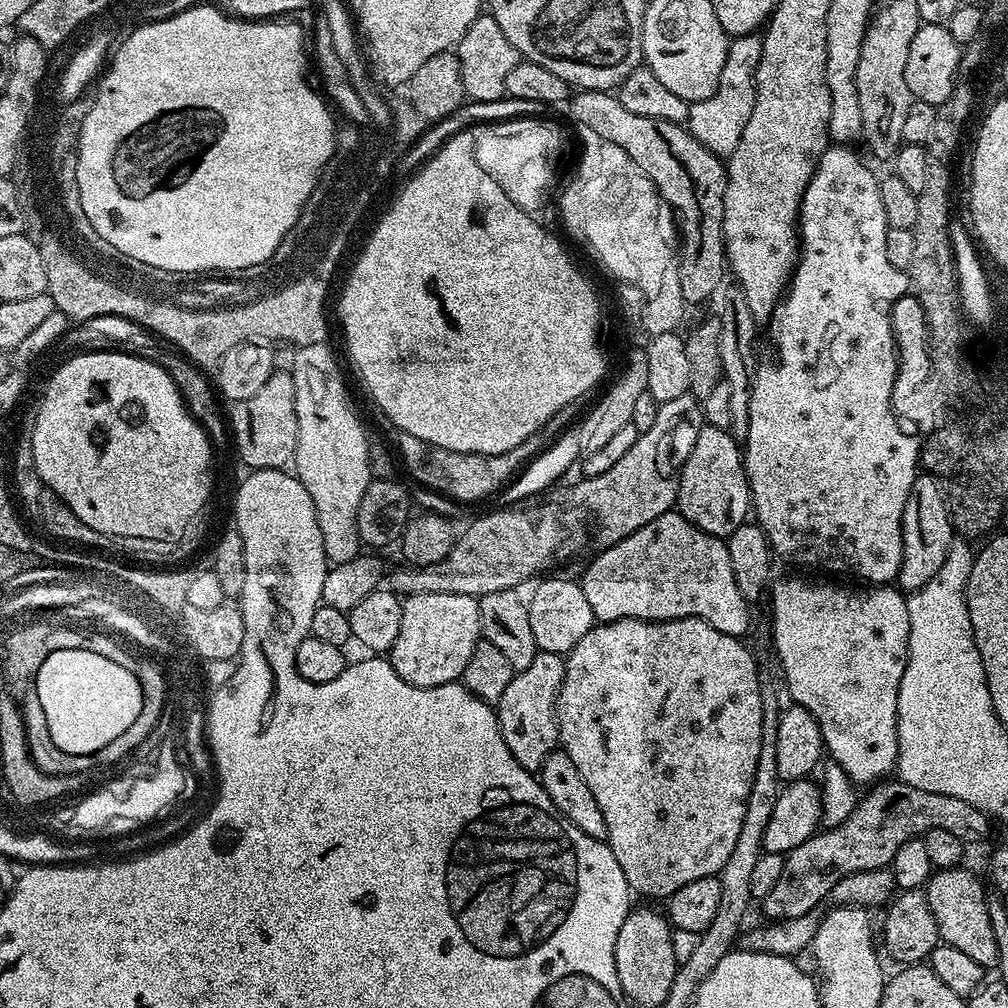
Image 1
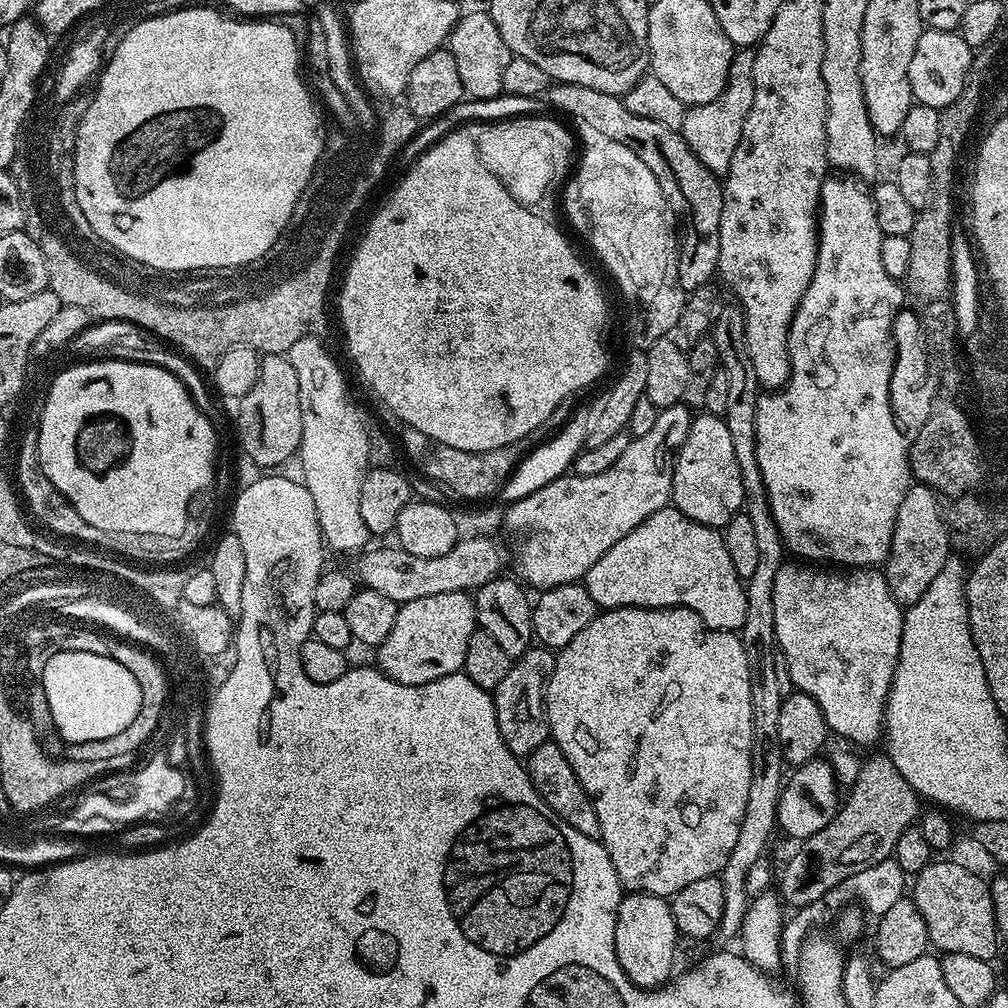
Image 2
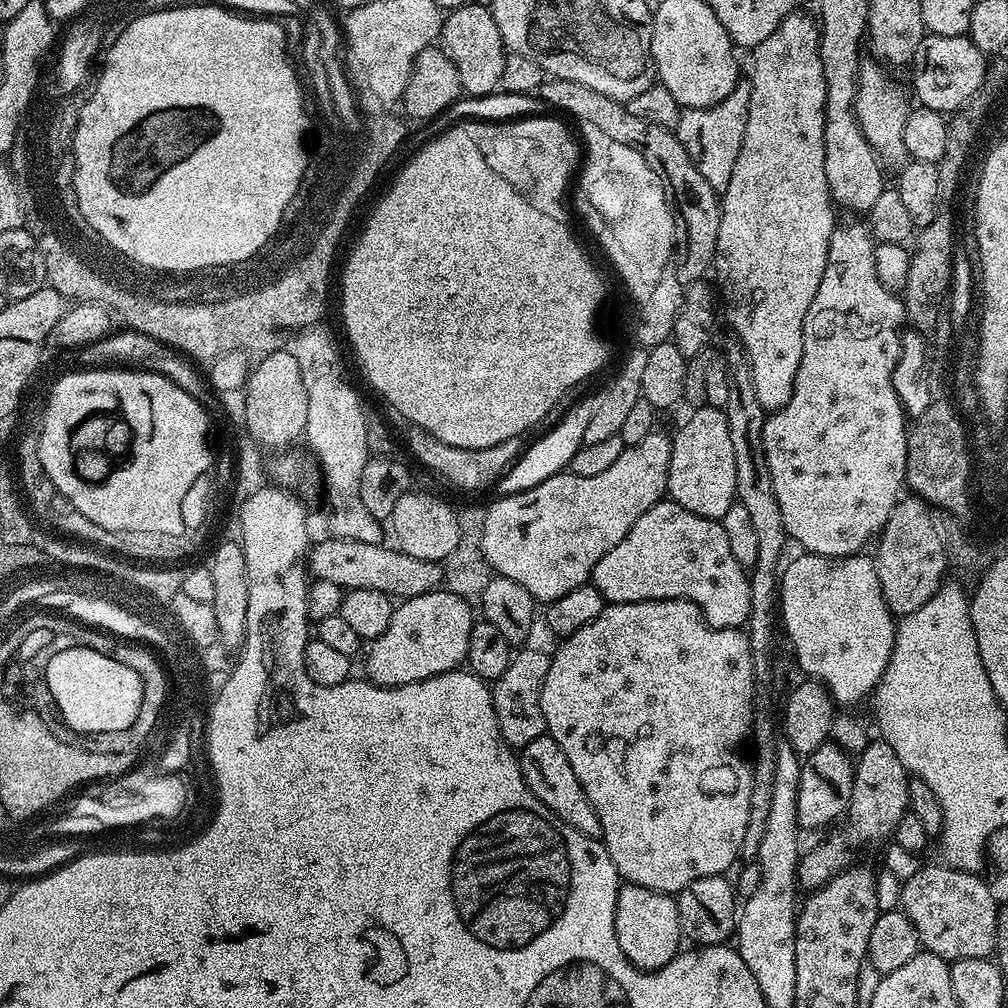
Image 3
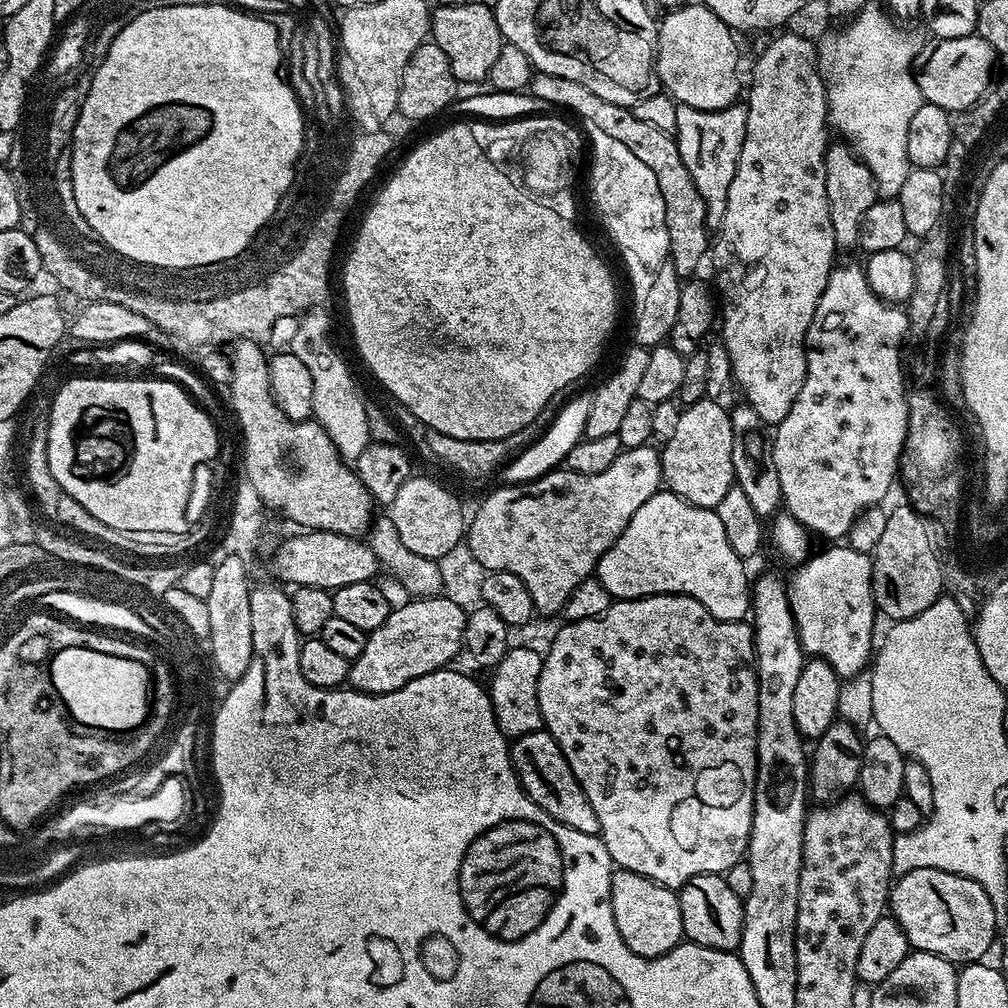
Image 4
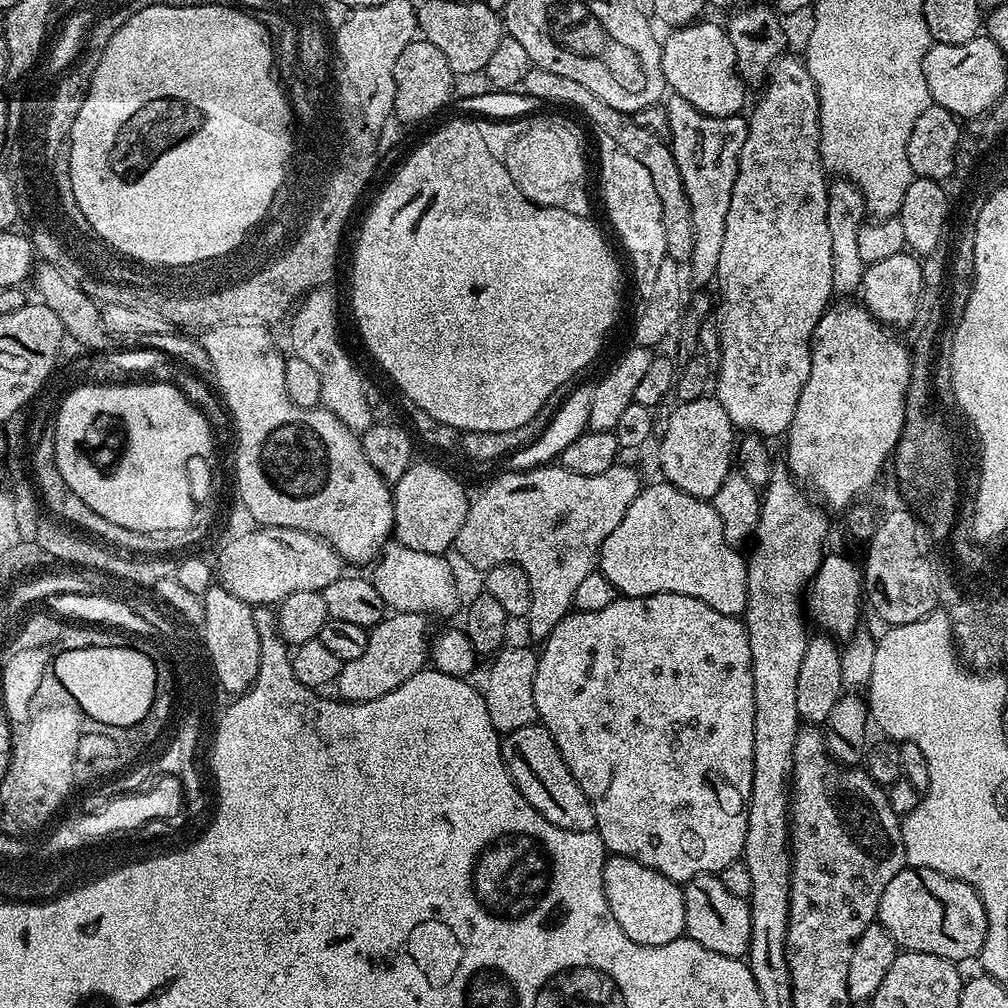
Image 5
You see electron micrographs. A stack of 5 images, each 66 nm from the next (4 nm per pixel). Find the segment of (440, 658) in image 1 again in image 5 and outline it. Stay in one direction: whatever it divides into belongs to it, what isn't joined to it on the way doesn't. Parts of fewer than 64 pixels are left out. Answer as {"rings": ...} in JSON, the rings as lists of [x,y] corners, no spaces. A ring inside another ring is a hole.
{"rings":[[[393,611],[385,615],[384,619],[369,631],[366,654],[341,663],[334,685],[335,695],[347,703],[361,704],[374,698],[382,698],[382,694],[390,694],[390,690],[402,686],[406,678],[425,667],[430,644],[427,639],[424,641],[424,622],[425,617],[418,613]]]}

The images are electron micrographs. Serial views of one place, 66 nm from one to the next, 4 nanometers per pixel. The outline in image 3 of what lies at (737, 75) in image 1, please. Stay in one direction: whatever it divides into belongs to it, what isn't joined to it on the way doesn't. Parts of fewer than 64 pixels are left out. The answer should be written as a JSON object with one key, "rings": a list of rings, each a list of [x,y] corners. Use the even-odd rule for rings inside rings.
{"rings":[[[738,82],[734,90],[722,102],[709,108],[685,108],[680,121],[674,129],[676,137],[682,142],[690,162],[710,182],[718,194],[730,186],[730,174],[734,174],[734,162],[738,162],[738,150],[742,150],[742,138],[746,134],[746,118],[750,114],[751,83]]]}

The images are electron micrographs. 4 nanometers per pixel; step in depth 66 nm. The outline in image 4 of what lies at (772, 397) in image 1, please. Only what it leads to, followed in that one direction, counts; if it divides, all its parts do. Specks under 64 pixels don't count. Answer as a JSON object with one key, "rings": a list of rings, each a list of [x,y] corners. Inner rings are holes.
{"rings":[[[846,264],[842,268],[840,266],[833,267],[832,273],[830,274],[830,278],[828,279],[828,285],[826,286],[826,290],[822,294],[822,298],[818,302],[818,310],[814,314],[814,318],[810,322],[810,330],[808,331],[808,365],[806,366],[806,378],[802,382],[802,390],[798,390],[798,398],[794,398],[794,406],[790,406],[790,414],[786,414],[786,418],[782,420],[782,422],[778,425],[775,425],[774,432],[776,432],[776,437],[771,437],[770,440],[770,455],[772,458],[772,465],[776,468],[776,473],[778,474],[778,482],[780,483],[780,494],[782,499],[783,507],[787,510],[787,513],[793,517],[804,528],[807,528],[809,533],[813,537],[816,536],[825,536],[828,539],[828,542],[840,542],[844,535],[847,534],[848,531],[852,528],[852,523],[856,520],[856,515],[859,512],[864,512],[867,508],[872,508],[876,503],[879,502],[880,499],[883,498],[884,495],[887,494],[888,491],[892,488],[892,483],[896,484],[898,480],[898,473],[900,471],[900,455],[903,452],[903,444],[904,439],[907,436],[907,422],[908,422],[908,397],[906,395],[906,386],[904,388],[904,360],[900,357],[900,343],[903,342],[904,338],[909,335],[909,322],[907,313],[898,306],[893,306],[890,304],[884,303],[884,301],[880,300],[875,294],[874,290],[870,290],[870,286],[868,285],[868,274],[867,271],[863,267],[860,268],[856,264]]]}

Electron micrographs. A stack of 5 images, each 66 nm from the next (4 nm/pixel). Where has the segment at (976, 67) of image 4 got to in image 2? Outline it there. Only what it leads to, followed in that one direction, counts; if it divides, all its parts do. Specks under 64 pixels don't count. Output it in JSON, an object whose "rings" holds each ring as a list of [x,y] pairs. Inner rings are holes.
{"rings":[[[925,27],[918,38],[918,46],[914,46],[914,58],[910,58],[910,90],[912,99],[917,104],[934,106],[943,109],[963,92],[972,71],[974,48],[967,43],[959,31],[938,30]]]}

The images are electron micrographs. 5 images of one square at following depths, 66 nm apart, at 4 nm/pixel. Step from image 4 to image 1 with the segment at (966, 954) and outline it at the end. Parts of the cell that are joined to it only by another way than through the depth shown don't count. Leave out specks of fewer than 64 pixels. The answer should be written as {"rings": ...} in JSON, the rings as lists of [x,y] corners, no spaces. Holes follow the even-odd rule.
{"rings":[[[961,866],[933,871],[926,885],[928,905],[934,914],[934,922],[938,922],[941,941],[962,950],[962,954],[970,954],[970,958],[974,958],[974,962],[981,964],[985,970],[992,970],[996,966],[998,946],[990,926],[988,896],[979,878],[967,872],[966,868]]]}

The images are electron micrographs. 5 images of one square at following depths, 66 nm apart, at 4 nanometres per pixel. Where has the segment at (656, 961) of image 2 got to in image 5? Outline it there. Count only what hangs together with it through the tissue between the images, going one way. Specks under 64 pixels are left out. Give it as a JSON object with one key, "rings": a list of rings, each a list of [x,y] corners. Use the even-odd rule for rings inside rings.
{"rings":[[[609,855],[602,870],[604,897],[614,914],[614,922],[622,926],[622,934],[636,944],[662,946],[685,935],[684,890],[677,881],[666,878],[656,868],[642,866],[625,856]]]}

